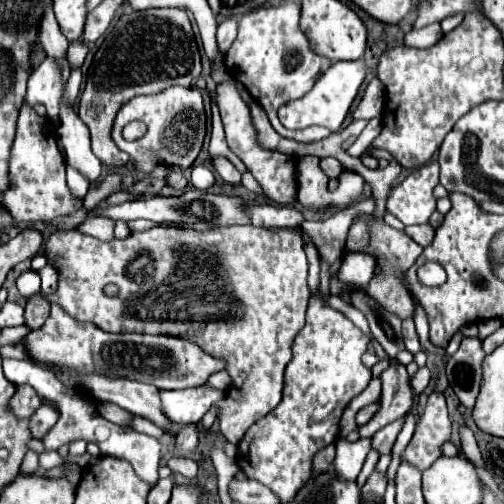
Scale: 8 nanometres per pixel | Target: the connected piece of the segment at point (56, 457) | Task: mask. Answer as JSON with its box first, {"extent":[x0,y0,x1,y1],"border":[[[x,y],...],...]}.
{"extent":[39,451,65,469],"border":[[[51,451],[51,453],[41,453],[39,455],[39,465],[41,465],[41,469],[53,469],[53,467],[57,467],[57,465],[61,465],[65,459],[59,455],[59,453],[55,453],[55,451]]]}

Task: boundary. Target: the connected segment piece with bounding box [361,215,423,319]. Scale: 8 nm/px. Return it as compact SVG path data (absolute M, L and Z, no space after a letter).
M367 215L367 219L371 219L371 247L367 247L367 251L361 251L361 253L373 255L377 261L377 267L375 267L375 275L369 281L365 293L371 295L371 299L379 301L379 305L385 307L385 311L399 315L399 319L409 319L415 313L415 301L413 301L411 293L405 289L401 277L421 255L423 247L417 245L405 231L397 231L397 229L389 227L383 219L377 219L375 215Z

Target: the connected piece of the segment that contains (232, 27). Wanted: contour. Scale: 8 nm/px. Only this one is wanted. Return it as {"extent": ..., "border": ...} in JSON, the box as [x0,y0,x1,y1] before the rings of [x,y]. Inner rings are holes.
{"extent":[217,19,237,53],"border":[[[237,19],[221,21],[221,25],[217,27],[217,43],[219,43],[221,53],[225,53],[231,47],[235,37],[237,37]]]}

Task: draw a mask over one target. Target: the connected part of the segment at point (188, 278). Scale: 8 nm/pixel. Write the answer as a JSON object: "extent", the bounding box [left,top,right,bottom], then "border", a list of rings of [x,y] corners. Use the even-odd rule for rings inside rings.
{"extent":[45,225,309,445],"border":[[[253,225],[251,227],[229,227],[229,229],[223,229],[223,233],[219,229],[213,229],[213,235],[209,239],[205,235],[201,237],[195,231],[183,231],[183,229],[175,229],[175,227],[153,227],[153,229],[143,231],[143,233],[131,233],[123,241],[113,239],[111,243],[103,243],[103,241],[89,237],[89,235],[83,235],[79,231],[57,231],[45,245],[47,245],[45,255],[47,255],[49,263],[55,265],[57,271],[59,271],[59,289],[53,295],[49,295],[47,301],[59,303],[73,319],[95,323],[97,327],[101,327],[103,331],[109,331],[109,333],[139,331],[139,333],[151,333],[151,335],[181,337],[181,339],[187,339],[187,341],[199,345],[205,353],[209,353],[213,357],[225,357],[227,359],[225,369],[233,379],[231,389],[237,391],[237,393],[243,391],[243,399],[233,399],[233,409],[221,409],[221,413],[219,413],[219,427],[221,427],[221,433],[227,437],[229,443],[237,445],[239,439],[243,439],[245,431],[255,421],[259,421],[261,417],[265,417],[269,411],[273,411],[279,405],[281,391],[283,391],[283,371],[285,371],[285,365],[293,357],[291,345],[293,345],[293,339],[297,337],[297,333],[303,329],[305,311],[307,311],[307,303],[309,303],[309,287],[307,287],[307,267],[309,267],[309,263],[307,263],[307,255],[305,255],[305,249],[303,249],[303,239],[293,229],[285,227],[285,229],[279,229],[279,231],[265,231],[265,229],[257,229]],[[107,283],[119,285],[121,293],[117,297],[105,297],[103,287]]]}

